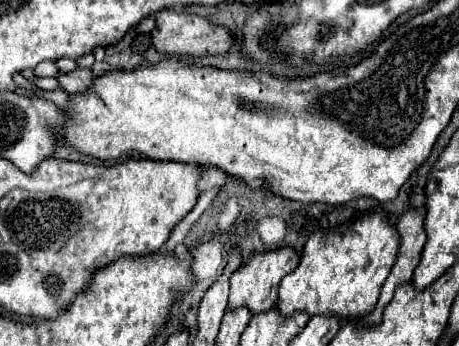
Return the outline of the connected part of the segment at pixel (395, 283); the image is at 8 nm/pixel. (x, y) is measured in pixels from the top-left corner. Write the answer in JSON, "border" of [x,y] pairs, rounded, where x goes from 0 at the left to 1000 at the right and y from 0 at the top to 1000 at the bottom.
{"border":[[[893,607],[893,613],[876,618],[863,665],[871,676],[871,711],[867,711],[863,757],[858,757],[858,769],[854,769],[854,780],[850,780],[850,792],[832,827],[832,850],[828,850],[828,867],[824,867],[815,902],[806,913],[797,913],[797,925],[789,925],[789,942],[824,942],[832,931],[837,890],[858,861],[858,844],[871,827],[898,815],[898,786],[911,769],[919,717],[928,705],[924,607]]]}

